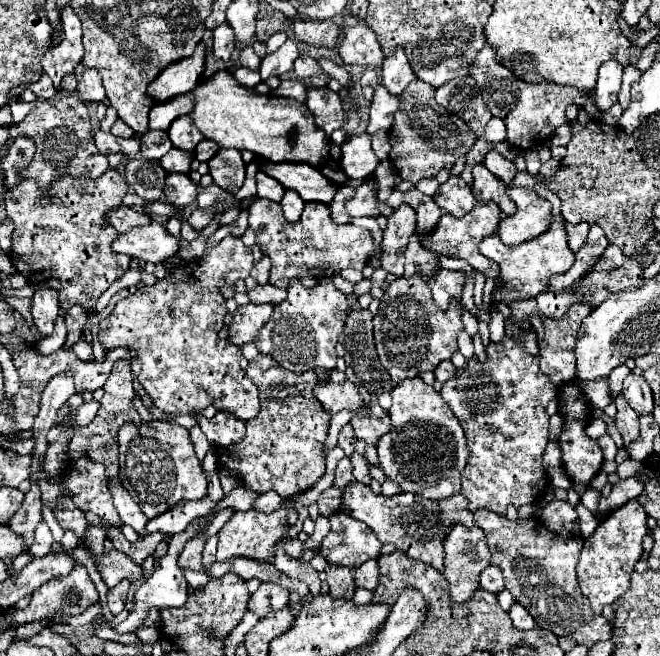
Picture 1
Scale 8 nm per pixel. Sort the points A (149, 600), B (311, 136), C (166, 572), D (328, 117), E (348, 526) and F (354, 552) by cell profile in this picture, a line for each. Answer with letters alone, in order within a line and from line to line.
A C
B
D
E F

